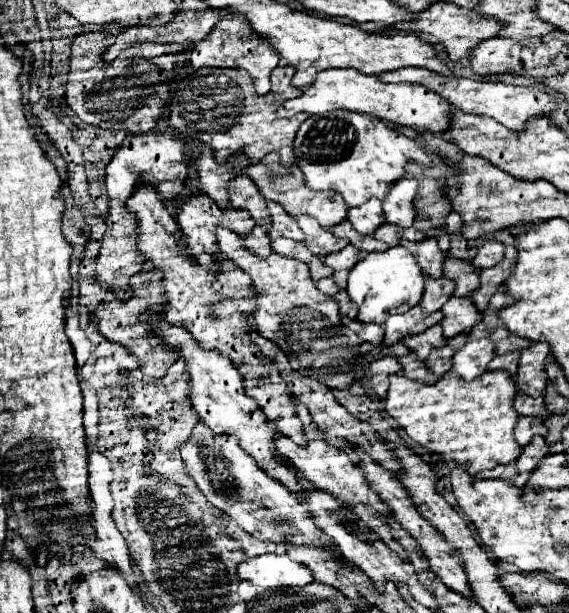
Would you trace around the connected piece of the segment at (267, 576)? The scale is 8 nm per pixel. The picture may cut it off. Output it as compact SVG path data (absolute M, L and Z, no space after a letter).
M284 551L266 553L240 563L238 577L264 589L304 587L314 581L314 573L304 563L290 559Z

